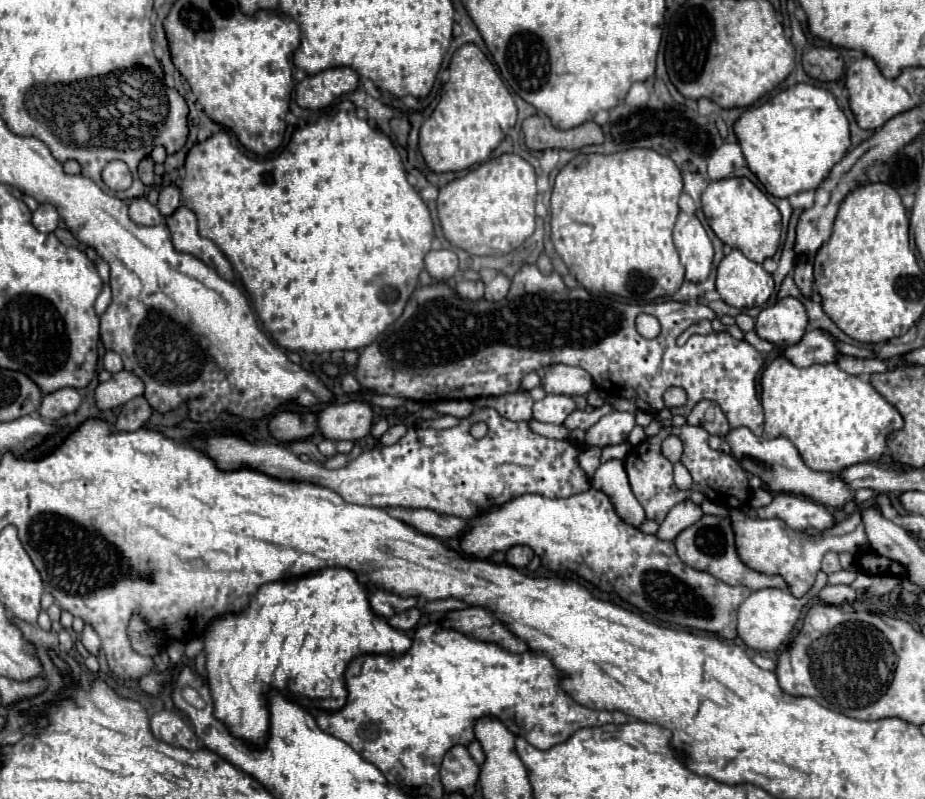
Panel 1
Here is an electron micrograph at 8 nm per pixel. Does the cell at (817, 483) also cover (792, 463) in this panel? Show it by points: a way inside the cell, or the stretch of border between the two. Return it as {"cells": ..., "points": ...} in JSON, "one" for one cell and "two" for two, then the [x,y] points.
{"cells":"one","points":[[801,472]]}

